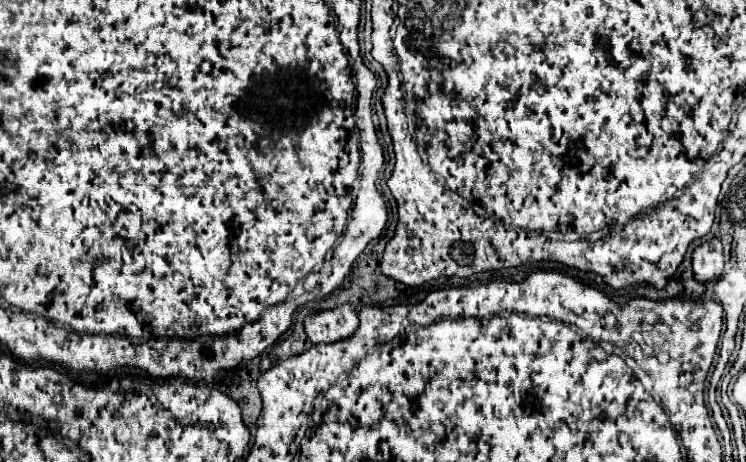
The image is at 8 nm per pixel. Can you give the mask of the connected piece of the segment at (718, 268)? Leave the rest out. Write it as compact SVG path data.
M719 237L699 245L693 251L693 273L699 283L715 281L723 273L723 247Z

